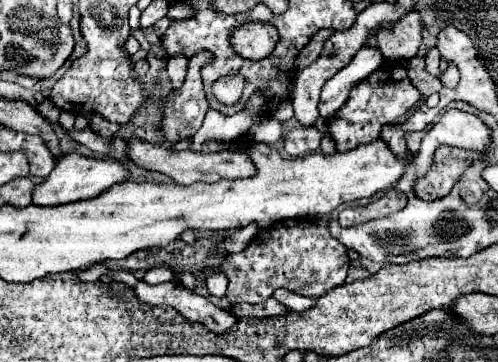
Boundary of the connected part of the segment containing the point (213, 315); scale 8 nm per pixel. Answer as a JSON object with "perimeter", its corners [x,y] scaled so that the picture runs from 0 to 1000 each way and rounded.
{"perimeter":[[[281,776],[269,793],[277,826],[301,843],[341,843],[349,848],[365,876],[373,876],[386,892],[406,892],[418,909],[442,920],[466,903],[478,881],[462,870],[458,859],[434,848],[414,820],[394,815],[390,804],[373,798],[361,782],[325,782],[325,787],[297,787],[293,776]]]}

